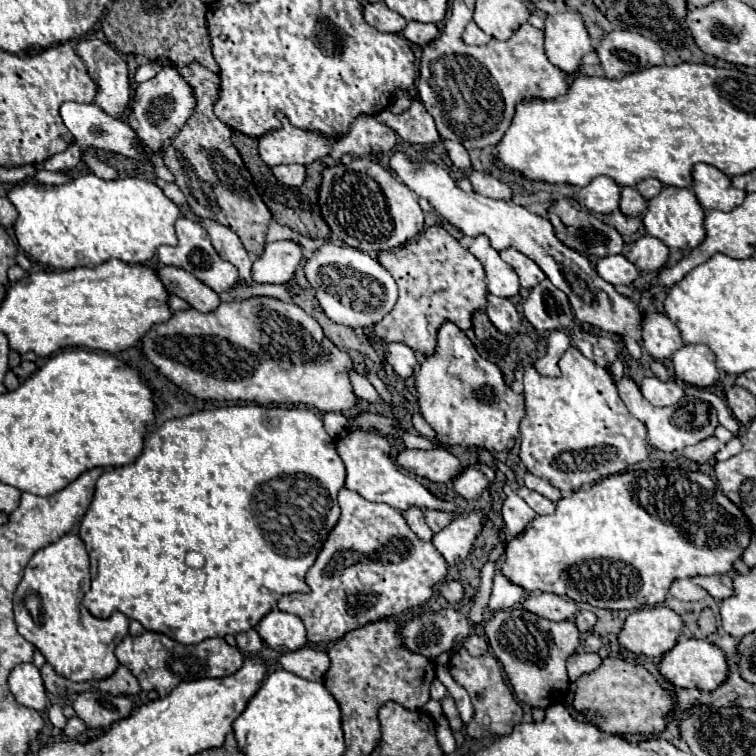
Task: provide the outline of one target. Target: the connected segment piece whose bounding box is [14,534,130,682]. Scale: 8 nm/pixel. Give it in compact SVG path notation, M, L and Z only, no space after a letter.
M64 534L58 542L34 554L14 592L18 632L44 654L58 674L74 682L102 680L118 668L114 648L128 634L130 624L122 612L114 612L110 618L94 618L82 604L88 590L90 558L86 546L80 536Z

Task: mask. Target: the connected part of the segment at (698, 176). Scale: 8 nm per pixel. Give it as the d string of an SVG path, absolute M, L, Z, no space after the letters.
M696 164L694 172L694 194L702 208L730 212L742 204L746 192L736 190L730 178L712 164Z

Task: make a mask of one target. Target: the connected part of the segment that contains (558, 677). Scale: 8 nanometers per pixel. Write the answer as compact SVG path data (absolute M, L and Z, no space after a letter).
M510 608L494 612L492 618L484 626L486 638L494 656L502 662L514 694L530 704L548 708L552 704L560 704L566 700L568 694L568 674L566 674L566 658L574 654L580 644L578 628L572 620L552 622L540 616L534 616L522 608Z

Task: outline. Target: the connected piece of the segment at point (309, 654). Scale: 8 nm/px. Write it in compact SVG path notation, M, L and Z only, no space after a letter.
M300 648L294 652L286 652L280 656L280 666L304 680L322 682L324 674L328 670L328 654L314 650L314 648Z

